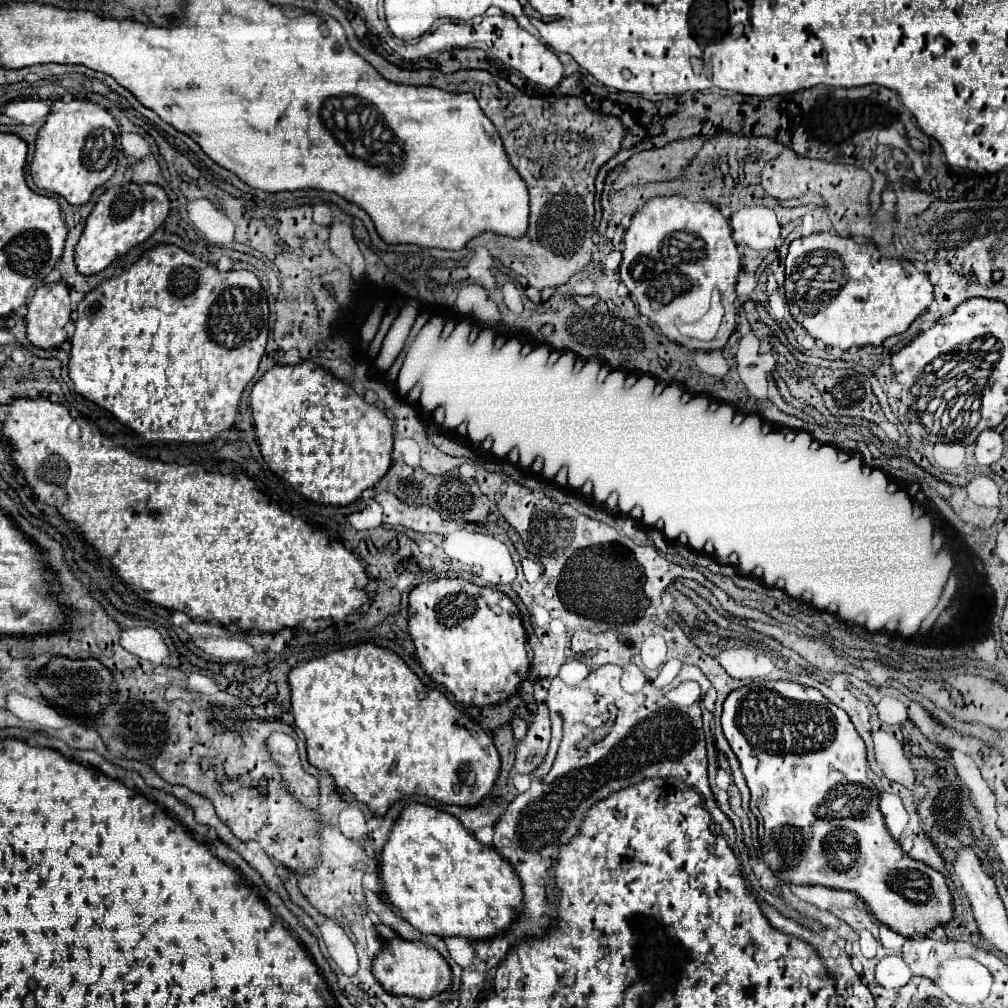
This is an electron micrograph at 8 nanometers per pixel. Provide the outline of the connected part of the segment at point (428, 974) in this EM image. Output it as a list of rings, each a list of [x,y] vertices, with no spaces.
[[[405,939],[385,941],[381,953],[375,955],[371,971],[375,979],[385,987],[385,991],[393,995],[409,995],[415,999],[429,999],[429,997],[441,995],[449,991],[453,983],[451,967],[433,947],[427,947],[423,943],[405,941]]]

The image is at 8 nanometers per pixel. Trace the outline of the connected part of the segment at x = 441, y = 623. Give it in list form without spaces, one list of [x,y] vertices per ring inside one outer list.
[[[435,579],[417,585],[409,595],[409,633],[415,643],[417,661],[423,671],[443,685],[461,705],[493,707],[507,697],[517,695],[521,683],[529,677],[527,631],[517,605],[501,591],[477,587],[465,579]]]

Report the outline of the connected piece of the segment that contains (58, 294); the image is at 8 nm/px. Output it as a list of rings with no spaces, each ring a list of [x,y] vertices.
[[[63,281],[41,285],[27,305],[27,339],[41,349],[61,347],[69,319],[69,287]]]

